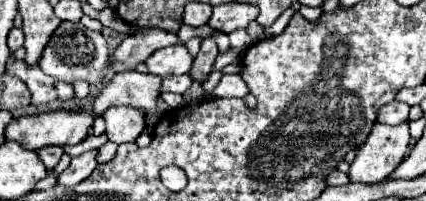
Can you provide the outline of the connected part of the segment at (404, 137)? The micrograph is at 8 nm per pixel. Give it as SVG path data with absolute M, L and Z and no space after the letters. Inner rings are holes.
M403 121L401 125L375 123L351 163L351 181L377 183L383 177L389 177L405 159L409 141L409 121Z

